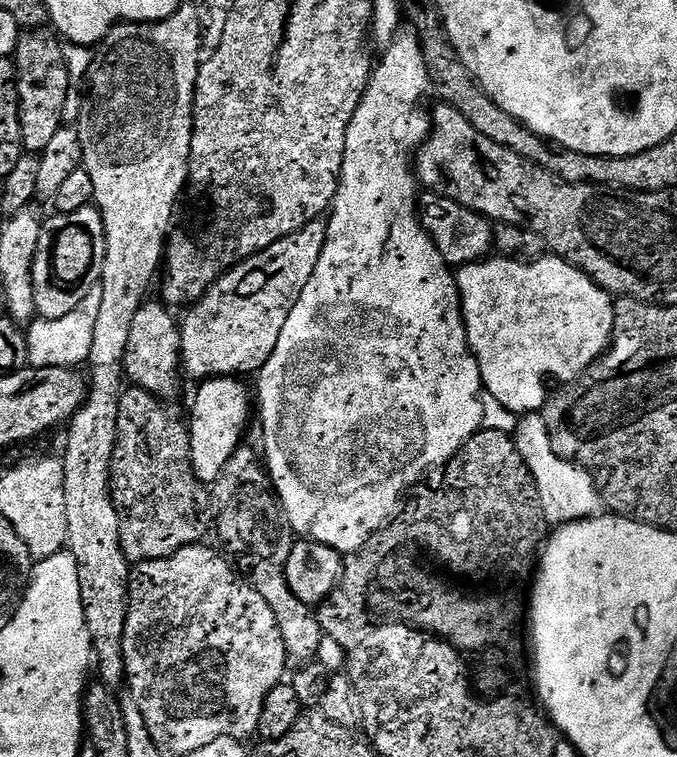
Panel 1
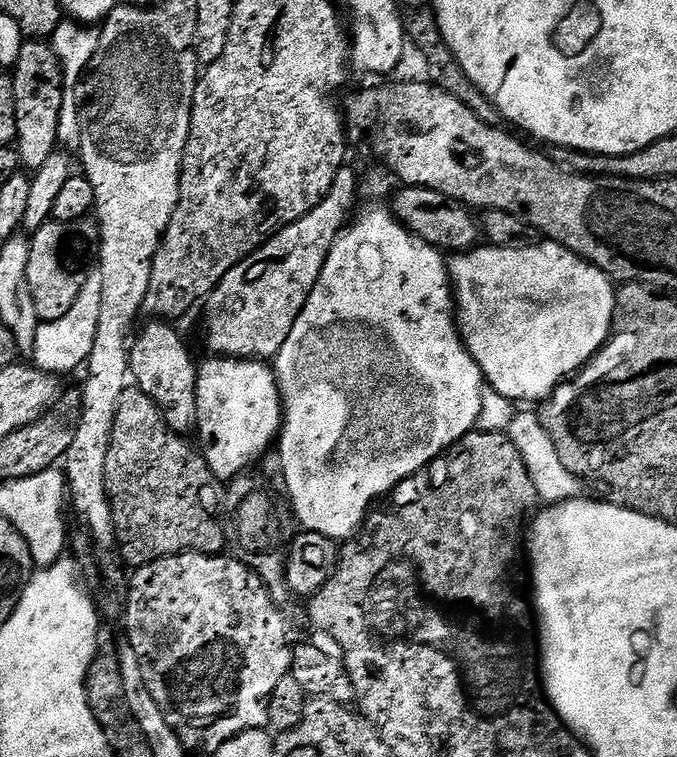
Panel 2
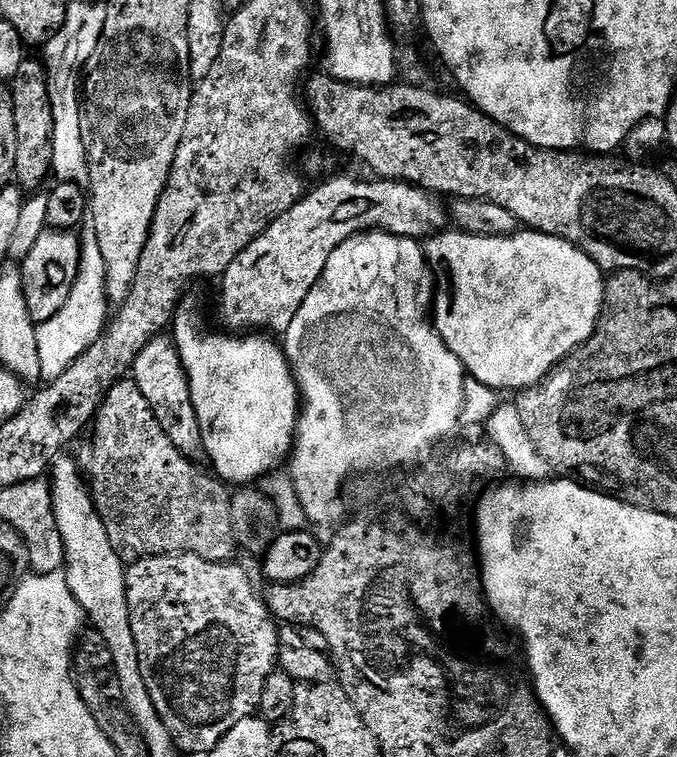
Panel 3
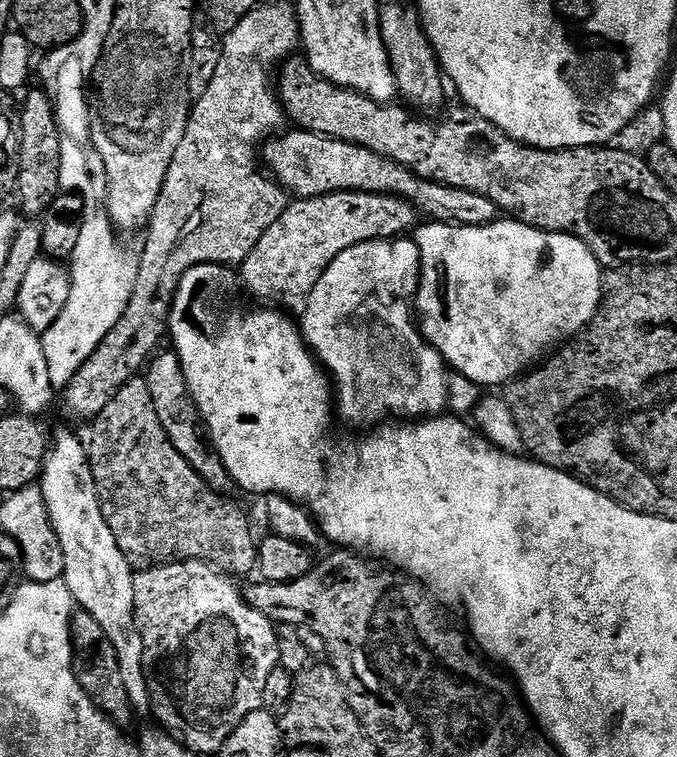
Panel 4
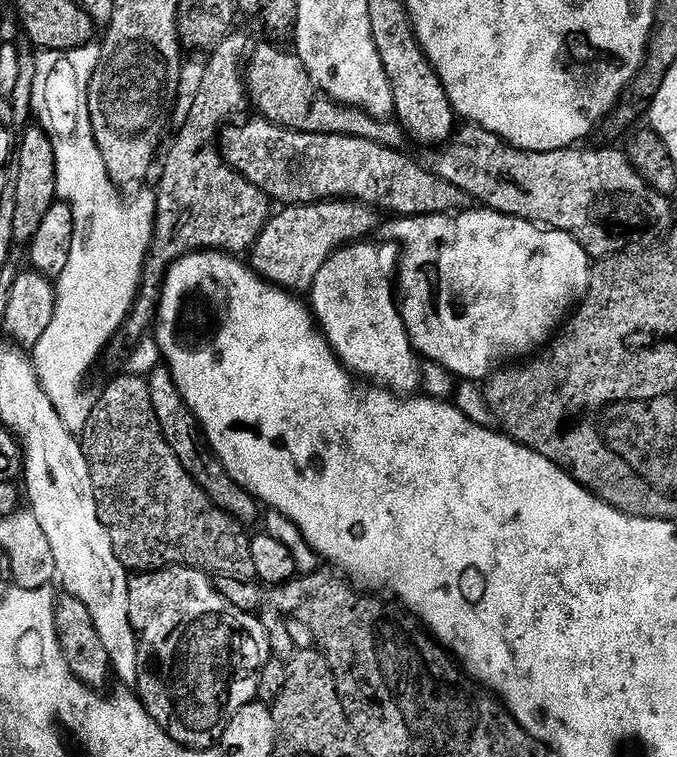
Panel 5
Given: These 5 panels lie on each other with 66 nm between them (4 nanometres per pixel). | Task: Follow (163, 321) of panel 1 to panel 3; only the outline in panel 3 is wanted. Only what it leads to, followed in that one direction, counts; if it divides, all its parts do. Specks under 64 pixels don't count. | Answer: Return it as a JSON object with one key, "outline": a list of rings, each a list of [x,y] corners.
{"outline":[[[167,335],[155,336],[146,346],[146,350],[142,350],[130,376],[135,380],[138,390],[142,390],[142,398],[150,402],[154,418],[158,418],[158,426],[166,430],[166,438],[170,438],[170,442],[174,442],[174,446],[188,460],[207,461],[208,452],[203,446],[202,428],[198,422],[198,414],[194,410],[190,382],[175,343]]]}

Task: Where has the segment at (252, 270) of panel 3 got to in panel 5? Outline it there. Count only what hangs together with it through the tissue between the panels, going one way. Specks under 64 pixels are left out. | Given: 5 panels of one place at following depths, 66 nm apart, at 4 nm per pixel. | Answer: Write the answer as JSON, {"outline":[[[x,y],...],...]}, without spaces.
{"outline":[[[343,198],[339,200],[322,200],[319,204],[297,204],[295,206],[281,207],[279,211],[269,219],[268,225],[260,231],[260,237],[258,237],[255,244],[252,245],[250,249],[250,257],[252,256],[252,260],[250,259],[251,267],[259,276],[267,280],[269,284],[281,290],[287,290],[293,294],[307,293],[309,289],[311,289],[314,278],[318,274],[318,270],[322,270],[322,266],[331,258],[333,252],[337,251],[341,246],[347,245],[349,242],[360,242],[365,238],[371,237],[368,235],[376,228],[376,216],[378,216],[377,209],[373,208],[371,204],[363,204],[361,200],[345,200]]]}

